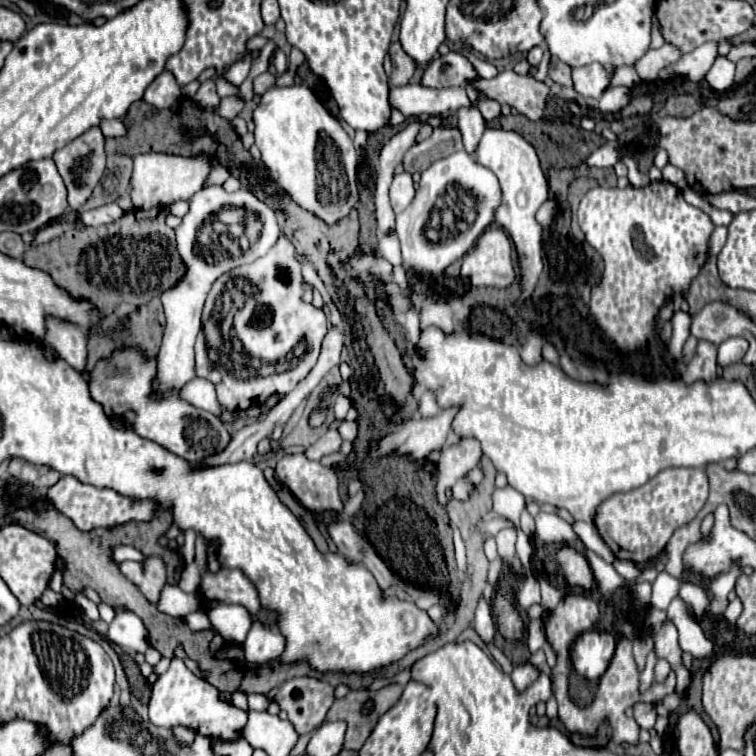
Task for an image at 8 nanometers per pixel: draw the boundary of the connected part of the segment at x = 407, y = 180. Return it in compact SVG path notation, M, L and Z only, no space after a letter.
M398 173L394 175L394 181L390 185L390 201L394 213L400 213L410 205L414 199L414 185L412 185L412 175L410 173Z

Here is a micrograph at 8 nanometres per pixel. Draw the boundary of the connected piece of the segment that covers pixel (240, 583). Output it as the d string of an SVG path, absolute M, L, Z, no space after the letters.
M220 569L214 575L204 573L200 591L204 593L204 597L214 599L214 601L242 605L246 607L252 619L258 617L258 611L260 611L258 591L240 569Z

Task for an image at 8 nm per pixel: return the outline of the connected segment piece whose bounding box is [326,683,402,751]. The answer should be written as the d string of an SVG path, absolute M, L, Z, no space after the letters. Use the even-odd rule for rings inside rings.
M394 683L380 691L350 691L346 697L336 699L328 711L326 719L344 719L348 723L346 731L346 749L358 751L372 729L376 727L378 719L398 703L402 695L402 685Z

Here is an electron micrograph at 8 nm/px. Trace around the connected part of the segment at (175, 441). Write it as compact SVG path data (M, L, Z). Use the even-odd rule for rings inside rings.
M138 349L114 351L110 359L98 361L94 371L90 373L90 395L106 409L110 417L114 417L116 425L122 425L122 421L130 421L138 435L162 445L164 449L180 455L186 461L200 461L210 455L222 453L230 443L230 433L216 415L196 409L190 403L178 399L176 389L162 393L162 401L150 401L150 393L154 391L150 385L150 381L154 381L154 361L156 359L146 359Z

